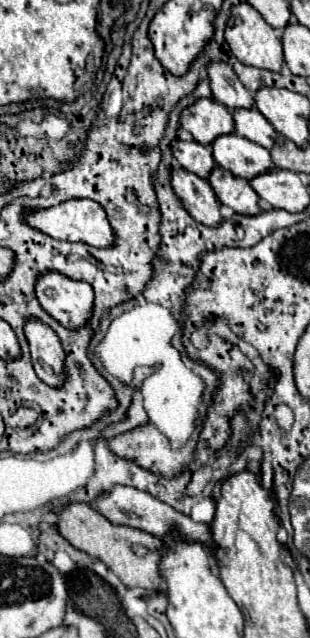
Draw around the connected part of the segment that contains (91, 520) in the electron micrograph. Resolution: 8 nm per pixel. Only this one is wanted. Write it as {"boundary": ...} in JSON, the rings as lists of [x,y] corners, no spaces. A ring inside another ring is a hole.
{"boundary":[[[82,502],[66,504],[56,514],[54,526],[74,548],[90,554],[92,558],[102,560],[126,586],[140,586],[146,590],[156,590],[160,586],[162,582],[158,574],[158,562],[160,562],[160,550],[162,550],[160,538],[130,526],[114,526],[104,516],[100,516],[94,508]]]}

